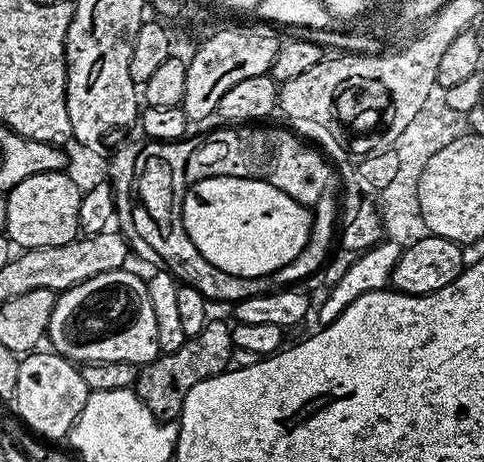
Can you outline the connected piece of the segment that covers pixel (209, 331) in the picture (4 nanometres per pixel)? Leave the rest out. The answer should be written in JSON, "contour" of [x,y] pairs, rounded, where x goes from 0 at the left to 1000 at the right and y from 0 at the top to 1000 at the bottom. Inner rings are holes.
{"contour":[[[434,695],[399,732],[384,732],[378,753],[362,753],[362,762],[326,764],[283,805],[279,848],[304,874],[304,883],[326,909],[366,909],[374,903],[374,885],[386,866],[386,848],[430,818],[463,810],[475,799],[473,784],[486,768],[481,719],[475,699]]]}

